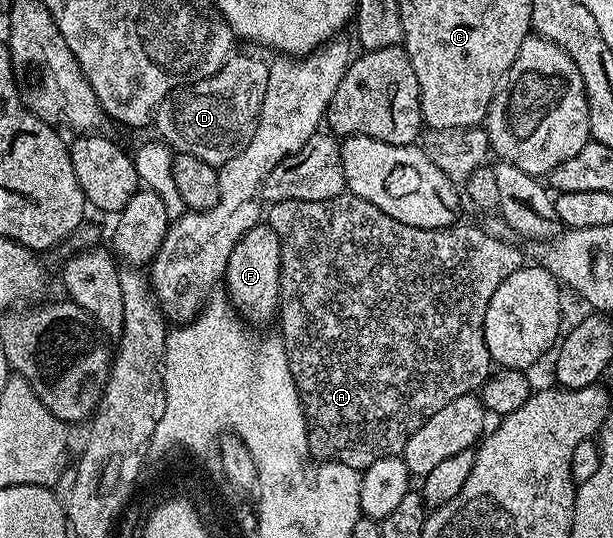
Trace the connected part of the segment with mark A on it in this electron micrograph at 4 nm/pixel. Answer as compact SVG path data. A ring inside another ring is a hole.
M347 191L341 197L327 201L276 201L269 206L268 224L282 238L282 266L280 267L280 336L286 346L286 358L298 388L306 416L306 434L310 451L315 457L339 461L348 467L365 471L376 459L396 457L405 449L408 439L440 407L448 407L452 399L460 399L468 392L481 390L492 372L488 343L484 343L484 311L496 287L524 263L520 250L509 240L501 241L488 235L477 224L455 223L449 229L421 229L400 223L372 203Z

